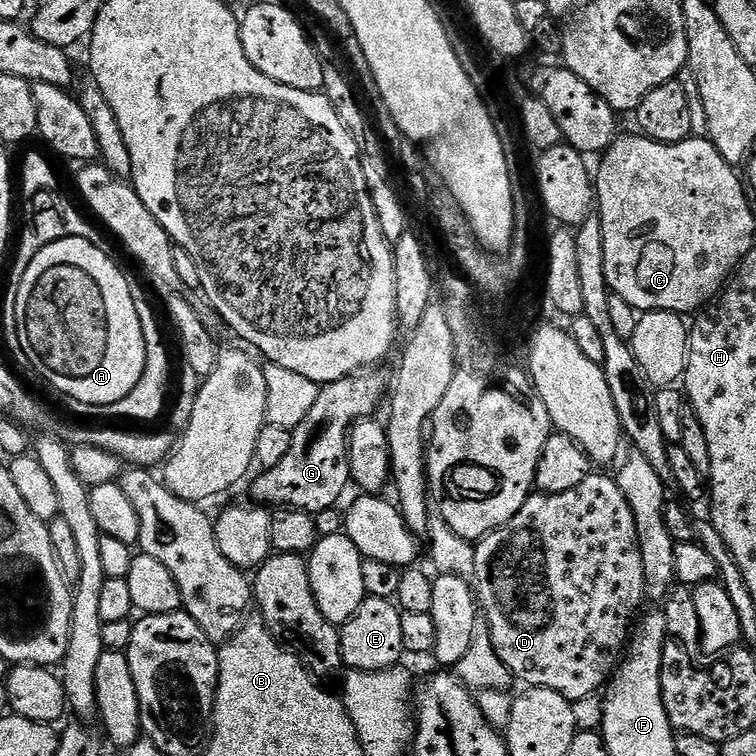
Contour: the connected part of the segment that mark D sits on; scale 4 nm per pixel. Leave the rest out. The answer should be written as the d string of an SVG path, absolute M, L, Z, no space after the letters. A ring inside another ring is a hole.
M589 474L582 482L578 482L578 486L574 486L574 490L566 490L566 494L546 494L537 491L529 496L522 510L518 510L518 514L514 514L510 522L506 522L476 544L474 562L474 591L478 608L487 623L488 633L498 658L502 658L502 662L510 669L513 677L519 683L521 680L524 686L549 688L573 702L597 695L612 679L612 674L619 668L626 651L634 621L645 607L644 596L646 597L648 587L642 570L642 550L638 546L638 530L634 526L634 514L630 514L630 502L626 502L622 490L618 490L615 479L611 475L596 475Z

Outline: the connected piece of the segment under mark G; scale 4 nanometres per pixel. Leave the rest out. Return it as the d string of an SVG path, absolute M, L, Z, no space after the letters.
M376 370L369 371L367 374L343 376L338 382L323 385L318 394L318 402L314 402L314 406L310 406L310 414L306 414L306 418L302 418L300 425L292 429L290 451L286 453L286 458L282 458L282 462L278 462L278 466L259 473L260 477L252 484L253 498L251 497L251 499L260 506L271 506L273 509L297 508L313 514L327 508L337 507L341 503L340 495L350 488L352 479L348 461L348 434L357 420L371 417L375 413L372 411L379 406L380 399L382 399L382 404L385 396L386 380L384 384L383 378L376 373Z

